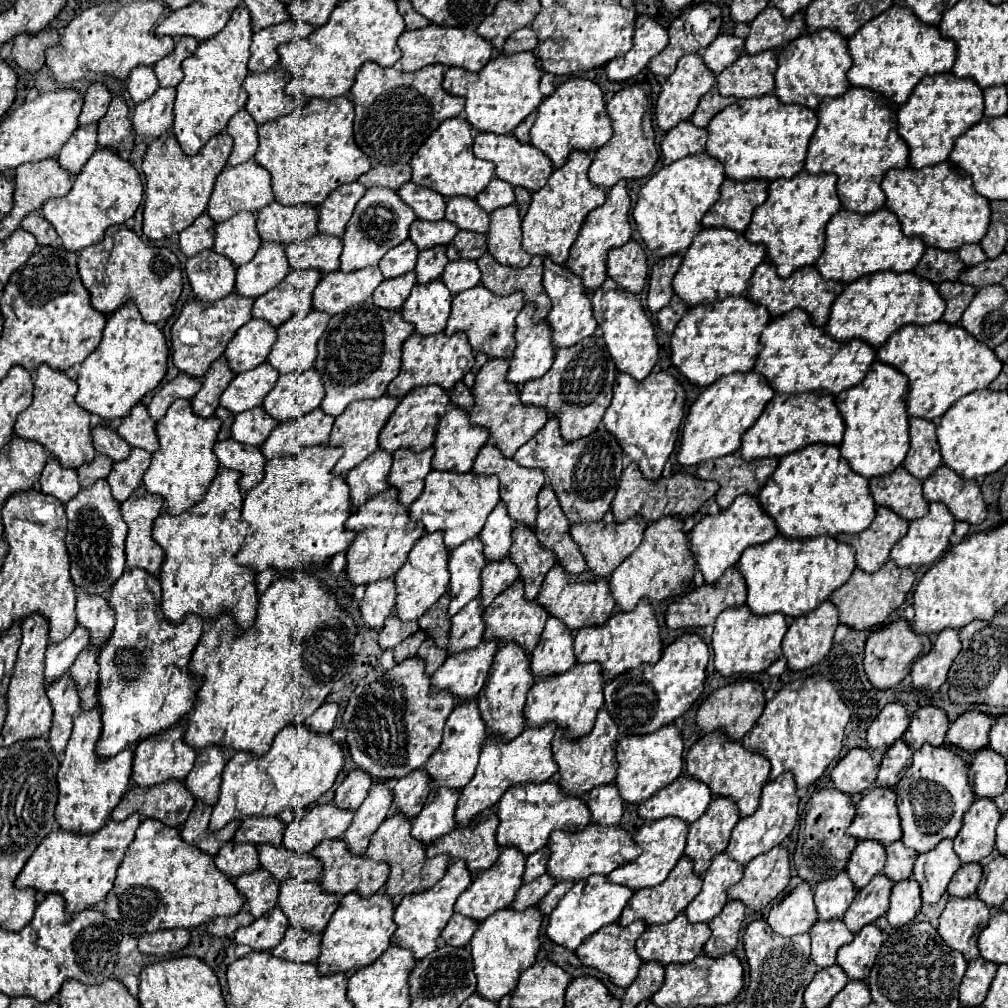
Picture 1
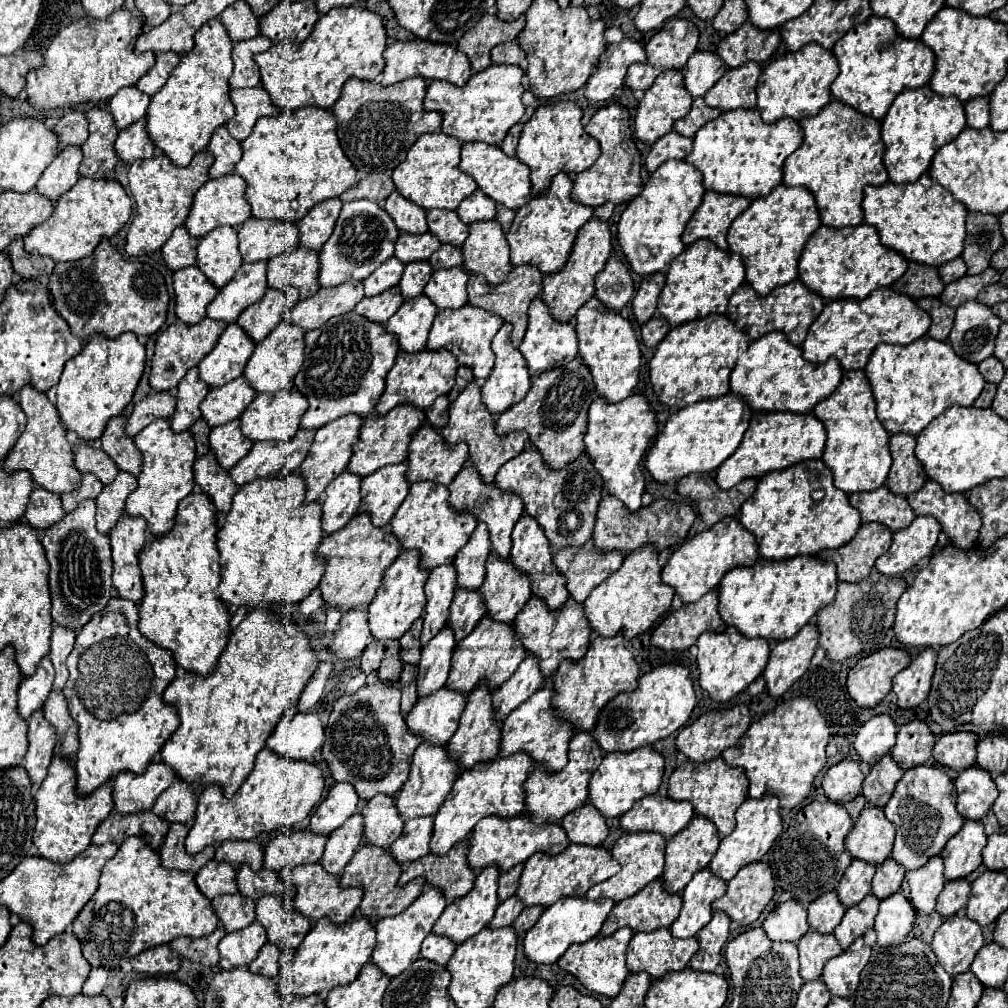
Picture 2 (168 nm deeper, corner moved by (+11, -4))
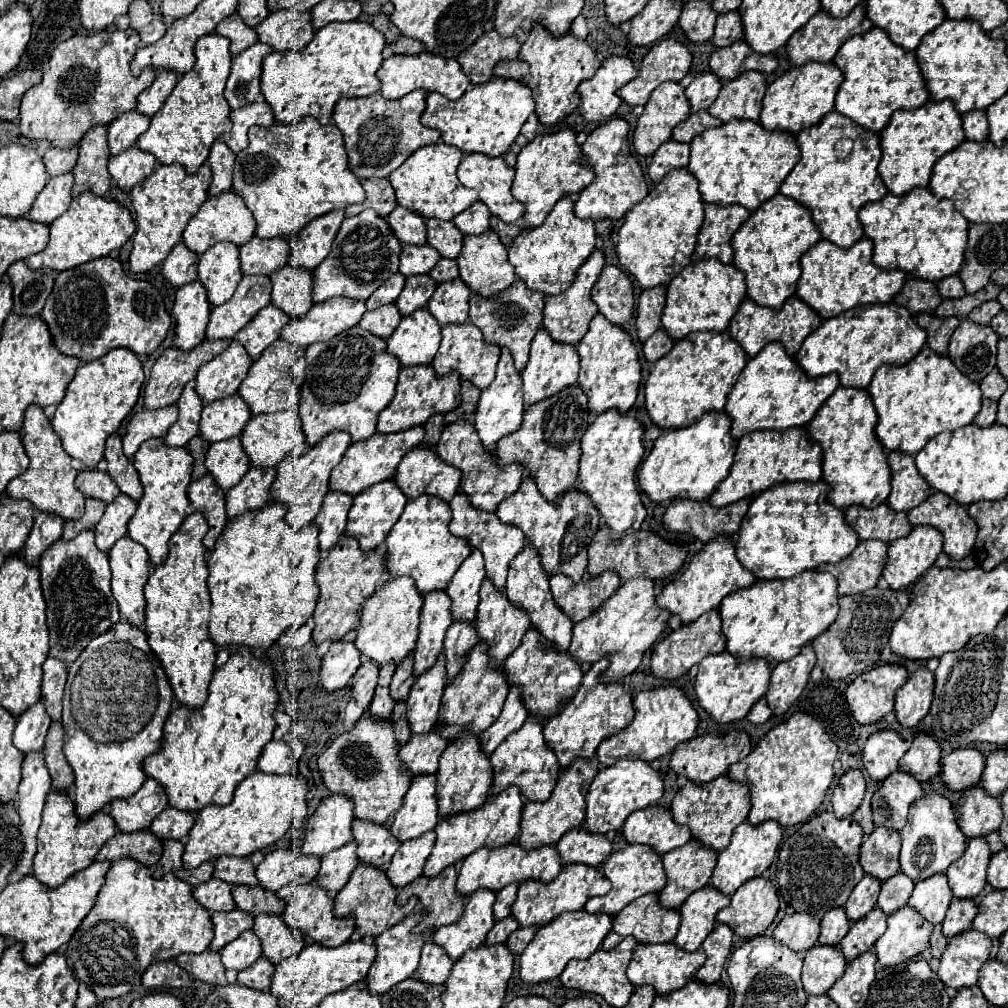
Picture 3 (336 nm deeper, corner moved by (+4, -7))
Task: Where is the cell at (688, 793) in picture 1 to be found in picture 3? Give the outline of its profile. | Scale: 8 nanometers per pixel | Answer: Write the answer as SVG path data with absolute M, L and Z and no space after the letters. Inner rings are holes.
M658 805L632 813L624 823L622 835L628 843L648 845L658 855L678 849L692 839L682 825L674 823L670 809Z

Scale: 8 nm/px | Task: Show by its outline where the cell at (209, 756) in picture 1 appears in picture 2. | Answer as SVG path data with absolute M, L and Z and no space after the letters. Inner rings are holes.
M175 780L155 802L153 812L169 822L181 822L181 824L191 824L195 820L195 810L197 810L197 792L199 786L193 782L185 780Z

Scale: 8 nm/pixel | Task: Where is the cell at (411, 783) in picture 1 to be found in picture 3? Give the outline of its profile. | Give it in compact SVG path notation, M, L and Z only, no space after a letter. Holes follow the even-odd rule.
M354 819L352 835L358 845L358 859L376 869L384 869L400 847L400 843L392 839L390 831L386 827L376 827L376 823L360 823L360 819Z

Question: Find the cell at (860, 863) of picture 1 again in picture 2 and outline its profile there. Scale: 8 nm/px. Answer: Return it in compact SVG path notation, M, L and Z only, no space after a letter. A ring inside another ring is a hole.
M853 858L851 866L845 870L845 874L843 874L843 878L841 878L839 886L837 886L839 900L847 908L859 904L871 892L873 874L875 874L875 866L873 864Z

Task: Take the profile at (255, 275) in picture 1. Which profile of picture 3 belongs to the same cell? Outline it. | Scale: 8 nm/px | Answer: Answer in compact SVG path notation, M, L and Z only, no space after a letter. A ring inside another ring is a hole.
M242 277L232 299L212 309L210 323L206 327L206 339L232 339L262 307L270 305L270 289L272 283L268 277Z

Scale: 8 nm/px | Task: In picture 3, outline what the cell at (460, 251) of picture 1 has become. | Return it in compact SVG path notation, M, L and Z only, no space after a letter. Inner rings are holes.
M440 259L434 269L428 273L436 283L444 283L444 281L452 281L458 277L458 267L454 259Z

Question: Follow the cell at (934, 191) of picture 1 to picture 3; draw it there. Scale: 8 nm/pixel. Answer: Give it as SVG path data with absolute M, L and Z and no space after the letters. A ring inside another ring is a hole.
M912 189L910 195L892 195L876 203L866 203L858 219L864 235L872 239L872 263L882 269L902 269L910 277L940 281L960 271L968 241L968 221L956 211L952 199L938 199L930 189Z

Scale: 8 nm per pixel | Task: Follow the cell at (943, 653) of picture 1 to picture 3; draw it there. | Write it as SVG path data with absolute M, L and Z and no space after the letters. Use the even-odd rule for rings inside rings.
M918 667L908 681L896 691L894 713L902 727L916 727L930 711L934 695L934 675L926 667Z

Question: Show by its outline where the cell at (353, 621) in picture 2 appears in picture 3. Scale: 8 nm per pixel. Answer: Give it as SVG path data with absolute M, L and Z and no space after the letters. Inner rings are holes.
M352 641L332 643L328 653L322 657L318 687L324 691L344 689L360 663L360 651L356 651L356 645Z

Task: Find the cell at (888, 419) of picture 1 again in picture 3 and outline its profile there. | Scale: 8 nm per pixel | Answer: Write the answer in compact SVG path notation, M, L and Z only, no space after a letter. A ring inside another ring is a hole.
M838 387L820 407L816 417L806 425L806 435L810 441L822 447L822 481L830 487L826 499L836 509L844 511L852 505L870 509L886 503L890 491L888 463L884 451L880 451L880 443L876 443L876 435L872 435L872 425L876 425L872 401L866 391L856 391L850 387Z

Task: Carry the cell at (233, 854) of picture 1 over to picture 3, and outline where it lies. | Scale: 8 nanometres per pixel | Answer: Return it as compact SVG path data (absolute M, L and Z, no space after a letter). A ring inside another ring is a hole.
M210 879L194 889L194 899L202 903L208 911L232 911L236 905L232 903L232 891L228 883L220 883L220 879Z

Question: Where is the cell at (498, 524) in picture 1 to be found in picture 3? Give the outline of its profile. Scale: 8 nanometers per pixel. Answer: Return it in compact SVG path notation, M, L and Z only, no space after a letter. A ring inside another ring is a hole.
M472 551L460 565L456 575L448 585L448 597L452 601L452 619L472 623L476 619L476 603L480 585L484 581L484 561L478 551Z

